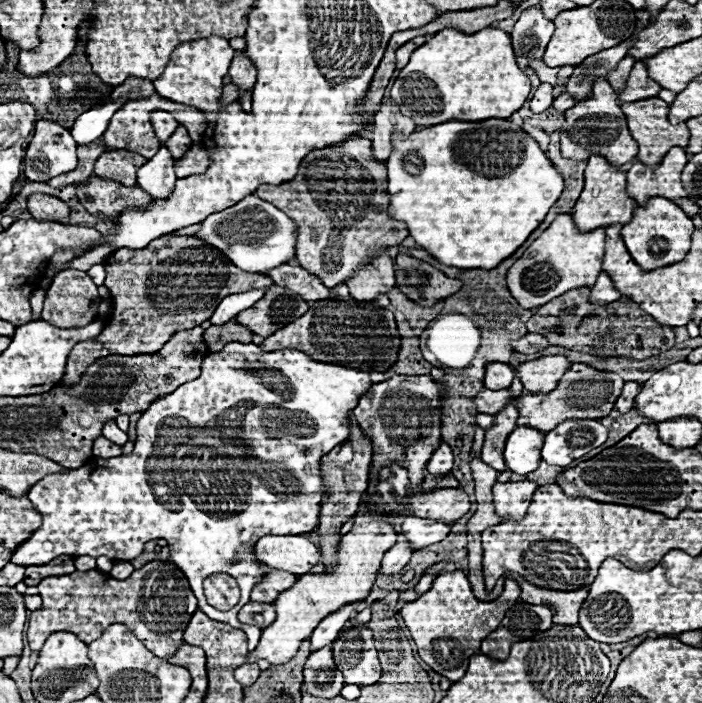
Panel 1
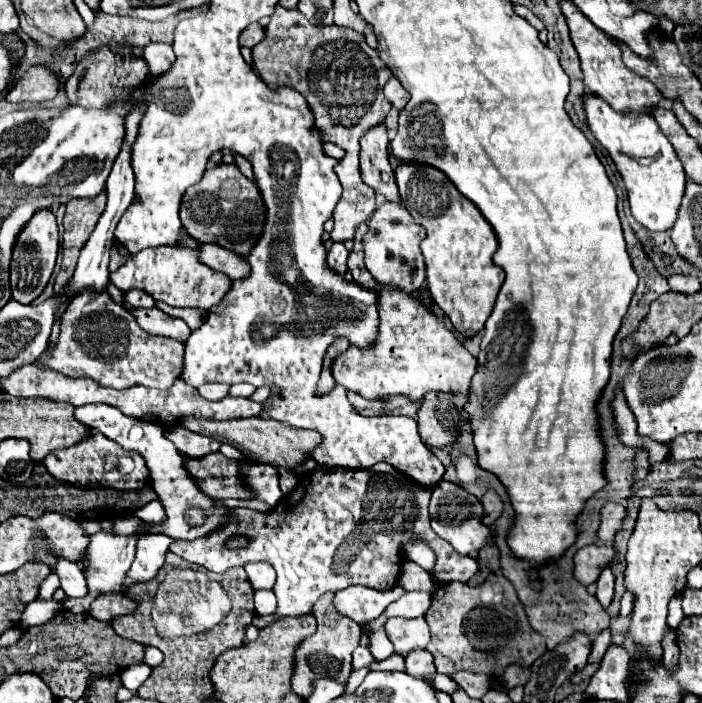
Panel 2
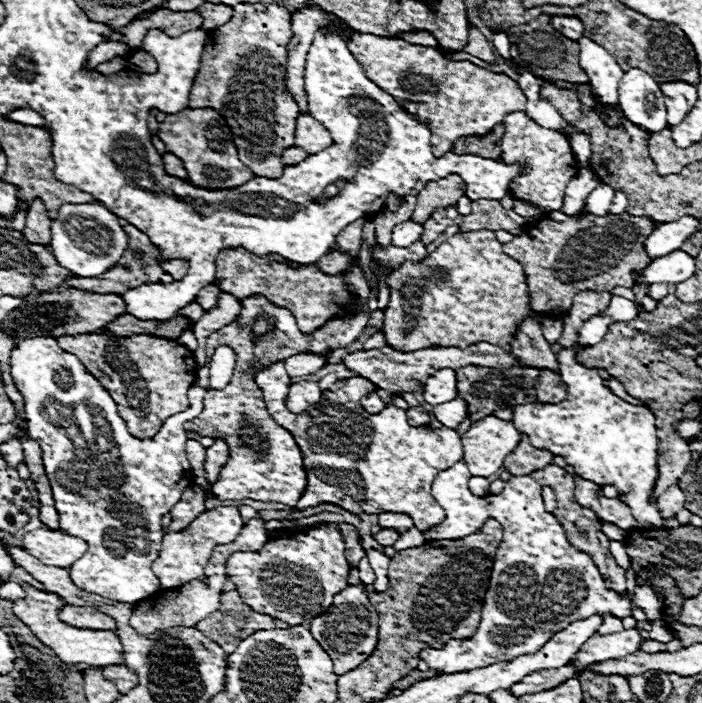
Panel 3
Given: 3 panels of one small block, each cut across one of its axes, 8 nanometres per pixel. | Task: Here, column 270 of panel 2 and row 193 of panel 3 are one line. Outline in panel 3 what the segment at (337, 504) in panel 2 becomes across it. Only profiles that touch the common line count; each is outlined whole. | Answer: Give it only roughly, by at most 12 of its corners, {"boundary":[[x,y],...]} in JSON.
{"boundary":[[508,114],[500,158],[516,200],[560,210],[580,170],[568,138]]}

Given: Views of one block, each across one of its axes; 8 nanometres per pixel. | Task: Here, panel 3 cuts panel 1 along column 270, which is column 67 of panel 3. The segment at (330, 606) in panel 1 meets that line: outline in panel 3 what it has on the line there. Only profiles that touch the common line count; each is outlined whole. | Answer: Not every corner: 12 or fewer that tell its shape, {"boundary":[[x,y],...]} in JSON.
{"boundary":[[22,582],[14,614],[66,664],[122,664],[112,630],[58,618],[58,594]]}

